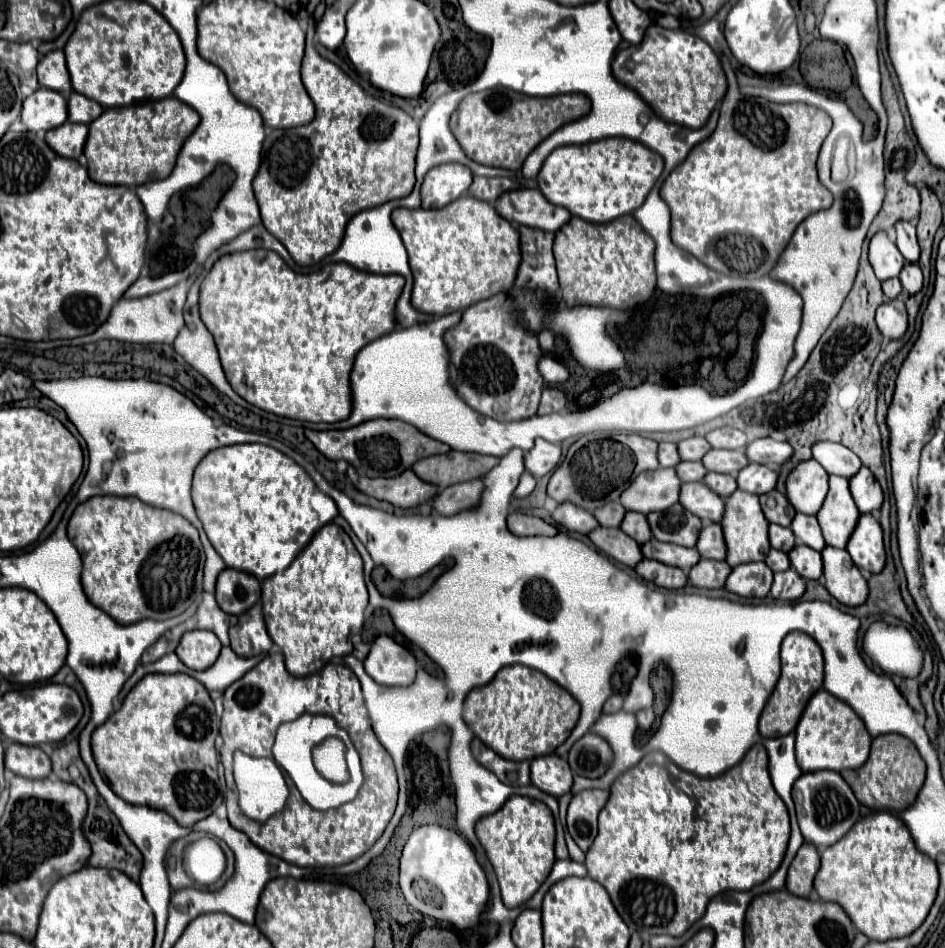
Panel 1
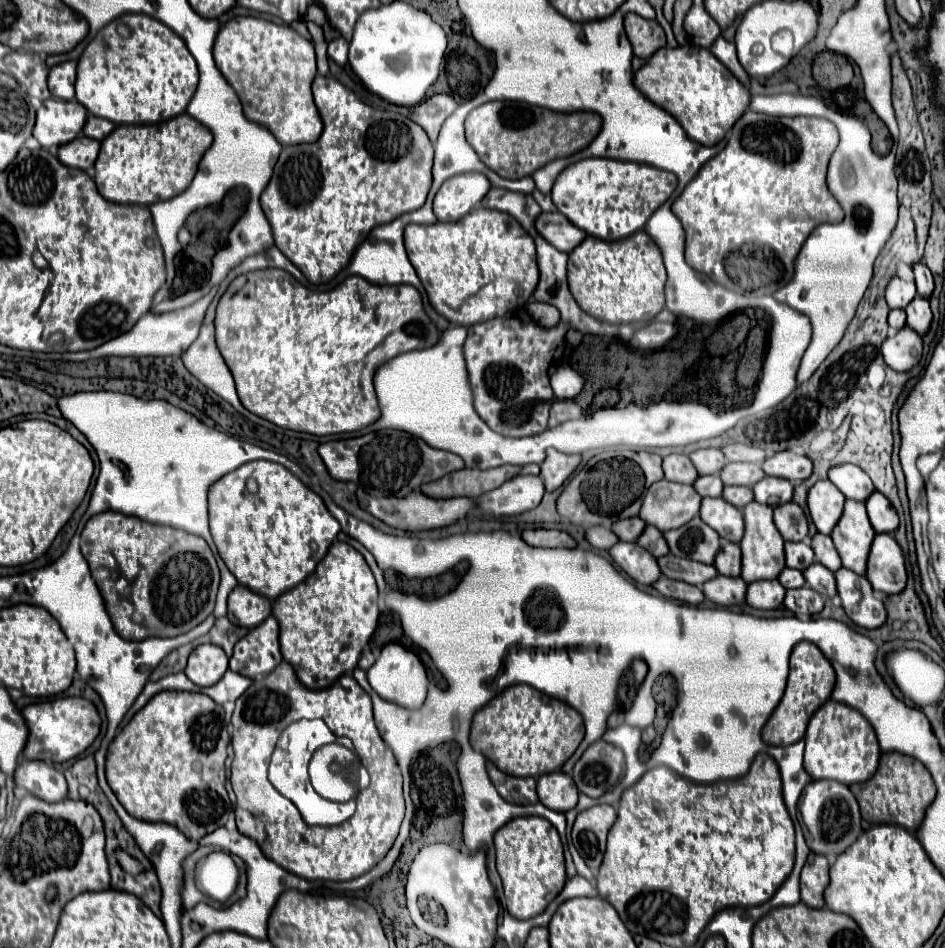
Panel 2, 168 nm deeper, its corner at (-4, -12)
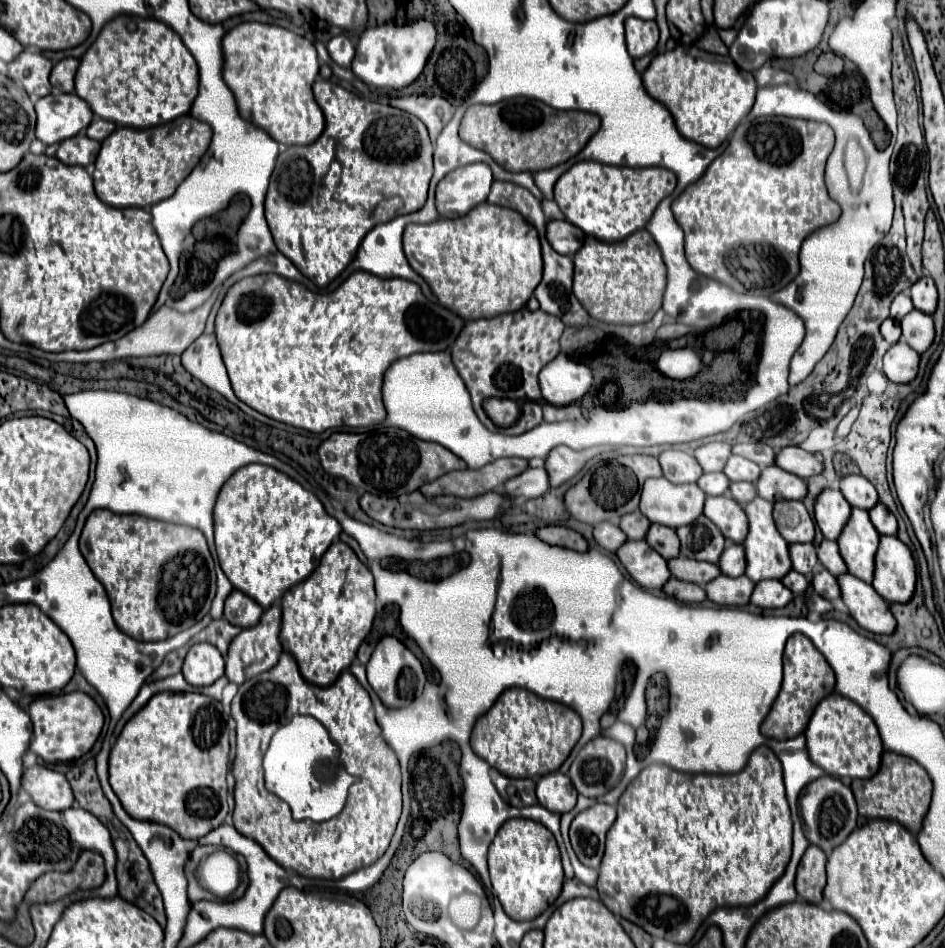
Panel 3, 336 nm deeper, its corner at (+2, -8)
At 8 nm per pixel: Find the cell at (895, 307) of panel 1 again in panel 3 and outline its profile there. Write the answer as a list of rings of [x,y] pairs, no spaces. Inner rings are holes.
[[[903,340],[889,346],[887,354],[883,356],[883,372],[891,382],[905,384],[917,376],[919,370],[919,356],[909,344]]]

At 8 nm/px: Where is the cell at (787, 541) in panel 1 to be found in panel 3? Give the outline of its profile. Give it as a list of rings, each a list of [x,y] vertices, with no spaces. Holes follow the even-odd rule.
[[[789,544],[789,556],[793,570],[809,576],[817,568],[817,554],[813,544]]]

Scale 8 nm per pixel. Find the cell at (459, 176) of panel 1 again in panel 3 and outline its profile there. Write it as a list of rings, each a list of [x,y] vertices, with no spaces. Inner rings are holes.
[[[467,164],[449,172],[435,192],[435,206],[441,216],[457,218],[467,214],[489,194],[493,176],[487,164]]]

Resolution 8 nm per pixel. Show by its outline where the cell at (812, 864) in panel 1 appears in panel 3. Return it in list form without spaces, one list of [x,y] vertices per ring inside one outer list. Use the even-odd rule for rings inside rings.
[[[809,846],[799,862],[795,890],[801,900],[809,904],[819,904],[823,900],[825,886],[825,862],[827,856],[817,846]]]

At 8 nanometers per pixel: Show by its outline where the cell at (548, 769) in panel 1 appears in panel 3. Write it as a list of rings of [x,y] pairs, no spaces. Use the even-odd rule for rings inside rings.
[[[551,772],[537,780],[537,800],[543,808],[555,814],[563,814],[575,806],[577,790],[573,788],[569,776],[561,772]]]

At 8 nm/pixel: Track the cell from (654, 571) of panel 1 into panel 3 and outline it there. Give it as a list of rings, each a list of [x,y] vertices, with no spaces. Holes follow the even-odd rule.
[[[669,578],[663,584],[663,592],[679,602],[687,602],[687,604],[699,604],[705,600],[705,590],[699,584],[691,584],[691,582],[683,582],[677,578]]]

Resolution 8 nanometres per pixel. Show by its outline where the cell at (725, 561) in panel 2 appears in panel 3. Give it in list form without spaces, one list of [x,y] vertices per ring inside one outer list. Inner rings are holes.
[[[729,544],[719,558],[719,568],[727,576],[741,576],[745,572],[745,550],[741,544]]]

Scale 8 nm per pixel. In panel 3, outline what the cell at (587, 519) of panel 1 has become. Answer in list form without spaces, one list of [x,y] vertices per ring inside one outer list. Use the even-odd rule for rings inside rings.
[[[611,522],[595,524],[593,526],[593,536],[595,536],[595,542],[609,552],[615,552],[627,540],[627,536],[619,530],[619,526],[615,526]]]

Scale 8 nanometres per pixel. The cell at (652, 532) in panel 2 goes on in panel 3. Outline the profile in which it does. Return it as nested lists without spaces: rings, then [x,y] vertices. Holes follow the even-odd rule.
[[[651,524],[645,542],[657,550],[663,558],[677,558],[679,556],[679,544],[677,544],[677,534],[673,528],[661,526],[661,524]]]

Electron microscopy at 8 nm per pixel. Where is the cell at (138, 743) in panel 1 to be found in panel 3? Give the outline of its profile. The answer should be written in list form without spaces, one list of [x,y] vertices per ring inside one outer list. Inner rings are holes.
[[[155,694],[121,730],[109,754],[109,784],[129,816],[173,828],[179,836],[197,840],[221,826],[227,808],[227,754],[229,724],[221,702],[199,694]]]

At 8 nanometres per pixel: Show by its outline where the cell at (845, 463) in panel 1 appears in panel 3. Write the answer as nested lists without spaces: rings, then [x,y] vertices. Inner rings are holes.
[[[845,474],[845,476],[841,476],[839,490],[843,492],[845,500],[851,506],[857,506],[857,508],[869,510],[869,508],[873,508],[873,504],[879,502],[875,486],[861,474]]]

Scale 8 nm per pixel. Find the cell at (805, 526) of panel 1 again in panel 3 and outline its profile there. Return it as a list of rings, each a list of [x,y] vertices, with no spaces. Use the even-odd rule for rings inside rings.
[[[823,540],[817,548],[817,558],[821,560],[821,564],[833,574],[833,576],[839,576],[839,574],[845,574],[847,568],[845,568],[845,562],[841,560],[841,554],[837,550],[837,542],[833,540]]]

